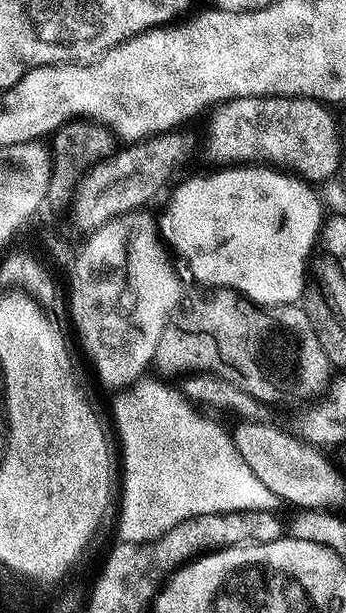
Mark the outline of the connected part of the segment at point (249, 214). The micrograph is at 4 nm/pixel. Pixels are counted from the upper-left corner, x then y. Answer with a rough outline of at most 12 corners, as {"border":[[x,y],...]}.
{"border":[[272,167],[190,177],[163,242],[202,287],[295,304],[318,197]]}

